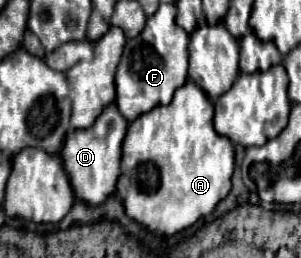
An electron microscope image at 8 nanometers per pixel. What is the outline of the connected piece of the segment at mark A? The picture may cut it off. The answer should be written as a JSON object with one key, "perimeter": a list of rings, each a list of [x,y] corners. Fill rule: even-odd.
{"perimeter":[[[187,81],[175,91],[169,105],[157,105],[157,109],[143,113],[129,125],[123,141],[123,175],[117,181],[117,194],[131,219],[155,233],[175,235],[209,215],[227,197],[233,167],[233,143],[213,129],[213,103],[199,85]],[[145,161],[155,163],[155,171],[159,171],[157,193],[141,193],[129,179],[131,171]]]}

